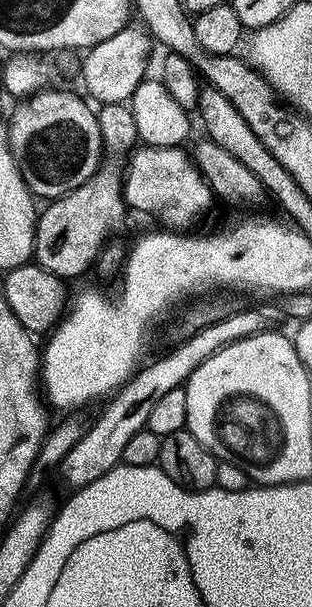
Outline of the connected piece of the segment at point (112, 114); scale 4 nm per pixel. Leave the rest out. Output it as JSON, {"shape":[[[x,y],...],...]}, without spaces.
{"shape":[[[125,103],[101,105],[96,110],[101,131],[101,144],[107,147],[107,156],[97,170],[75,191],[50,200],[46,209],[40,210],[37,218],[37,238],[33,240],[36,264],[43,266],[57,277],[70,279],[90,271],[101,254],[109,237],[125,221],[127,204],[123,192],[123,158],[138,144],[135,115]]]}

